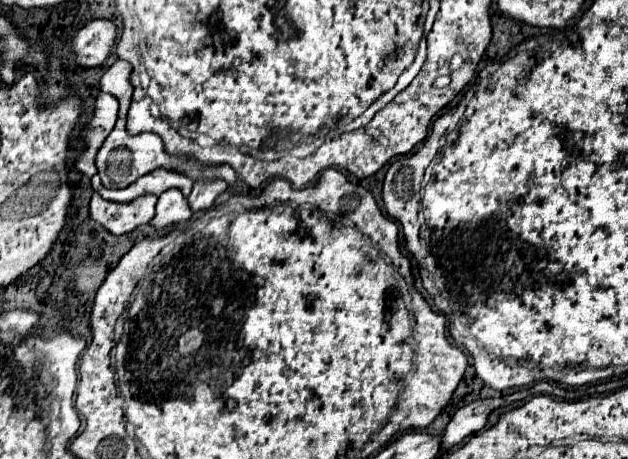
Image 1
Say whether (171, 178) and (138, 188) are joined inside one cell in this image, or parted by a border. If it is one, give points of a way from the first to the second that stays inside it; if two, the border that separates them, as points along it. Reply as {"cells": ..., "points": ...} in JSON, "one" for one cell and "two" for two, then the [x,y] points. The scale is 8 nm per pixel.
{"cells":"one","points":[[159,180],[139,187]]}

